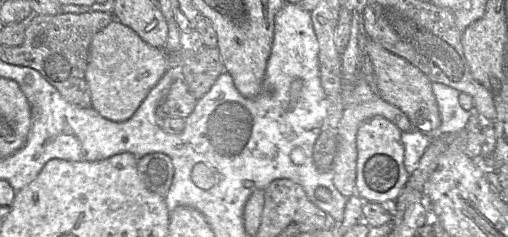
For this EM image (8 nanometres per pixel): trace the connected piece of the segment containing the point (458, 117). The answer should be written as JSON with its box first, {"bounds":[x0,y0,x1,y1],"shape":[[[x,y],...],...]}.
{"bounds":[431,83,474,134],"shape":[[[432,83],[431,87],[441,119],[437,134],[458,133],[466,126],[474,111],[466,111],[459,105],[458,90],[441,83]]]}

